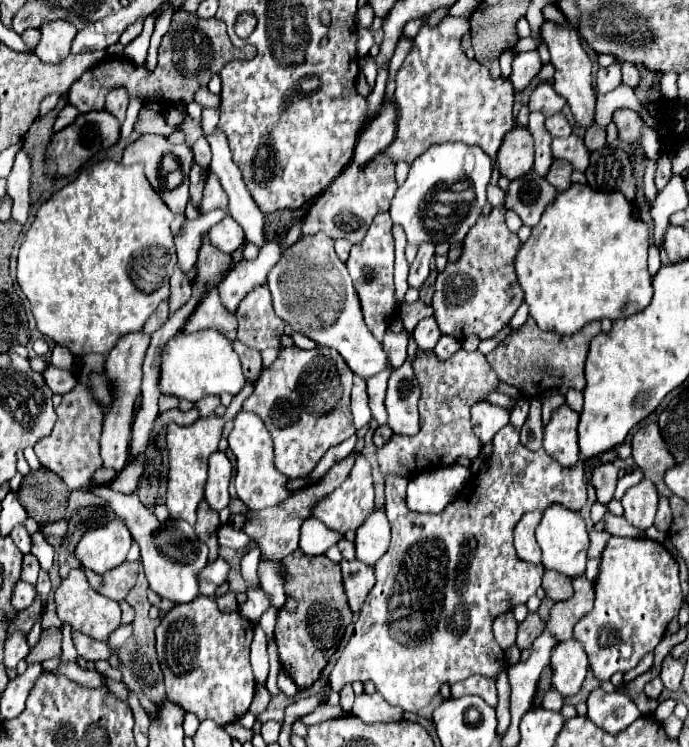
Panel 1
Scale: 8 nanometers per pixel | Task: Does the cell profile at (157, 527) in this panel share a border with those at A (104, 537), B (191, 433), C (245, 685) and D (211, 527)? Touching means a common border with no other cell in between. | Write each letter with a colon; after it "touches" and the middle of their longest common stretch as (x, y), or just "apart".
A: touches (126, 526)
B: touches (183, 520)
C: touches (187, 602)
D: touches (199, 538)

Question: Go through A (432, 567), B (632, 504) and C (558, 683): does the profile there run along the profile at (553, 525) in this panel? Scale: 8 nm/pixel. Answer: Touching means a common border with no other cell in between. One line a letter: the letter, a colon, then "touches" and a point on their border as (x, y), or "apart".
A: touches (561, 505)
B: apart
C: apart

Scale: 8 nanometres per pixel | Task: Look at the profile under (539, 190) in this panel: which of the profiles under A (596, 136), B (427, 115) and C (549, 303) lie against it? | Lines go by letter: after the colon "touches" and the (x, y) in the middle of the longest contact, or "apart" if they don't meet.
A: apart
B: apart
C: touches (544, 211)

